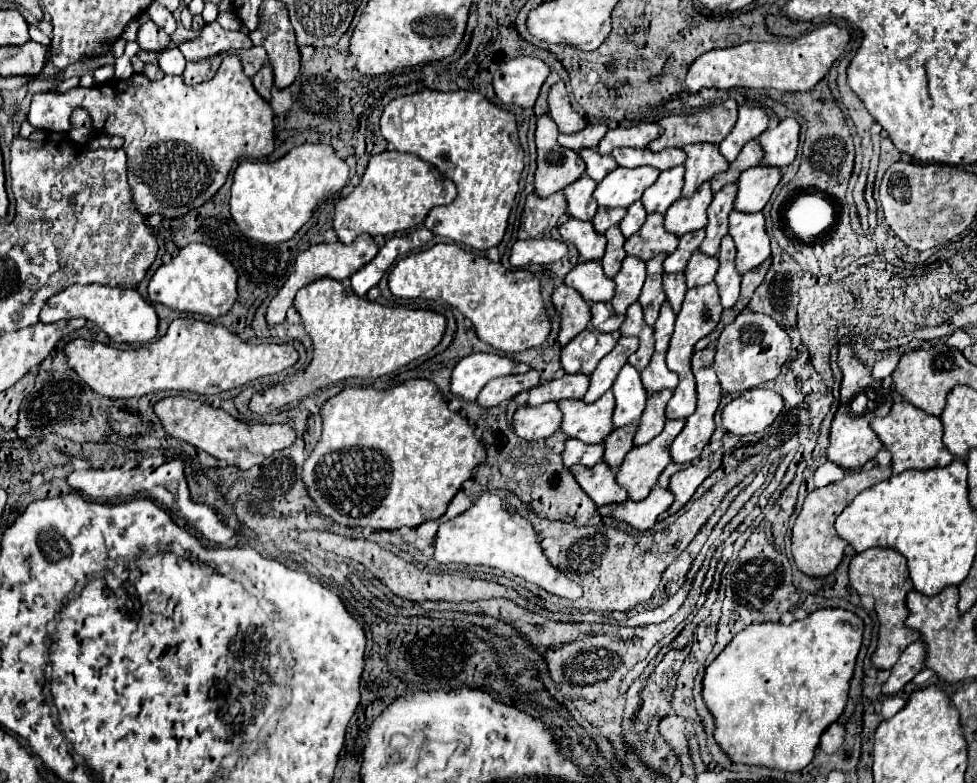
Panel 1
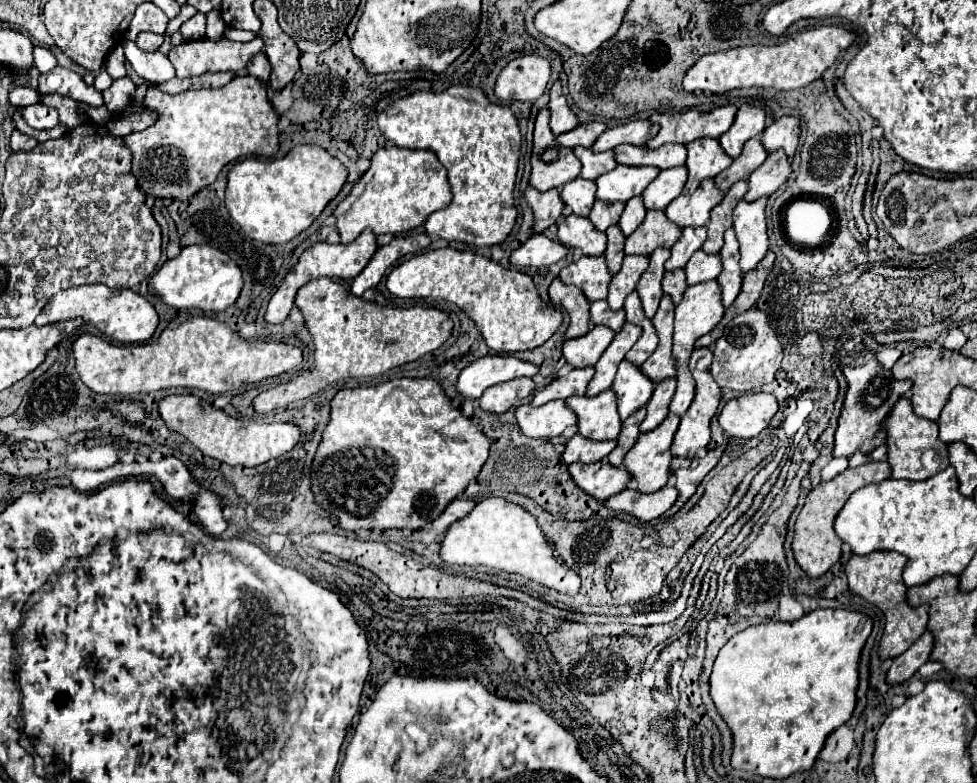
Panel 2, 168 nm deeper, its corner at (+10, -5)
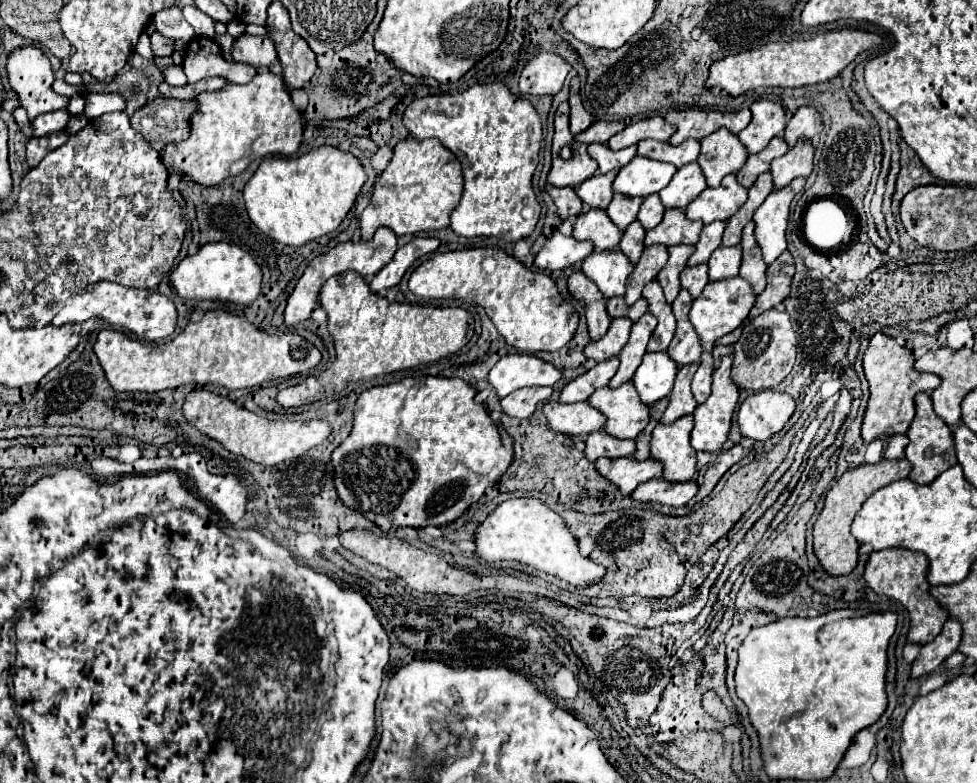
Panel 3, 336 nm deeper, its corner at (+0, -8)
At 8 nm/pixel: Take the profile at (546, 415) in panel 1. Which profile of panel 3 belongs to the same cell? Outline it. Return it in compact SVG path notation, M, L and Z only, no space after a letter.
M545 402L543 416L547 418L547 426L551 432L565 434L565 436L581 436L601 430L605 420L603 414L597 412L587 402L577 404L559 404L559 402Z

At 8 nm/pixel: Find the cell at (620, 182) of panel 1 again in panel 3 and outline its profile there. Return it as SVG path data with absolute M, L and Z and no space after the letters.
M635 156L627 168L621 168L613 180L613 192L623 196L649 196L659 192L675 174L675 166L663 164L657 160L647 160L643 156Z

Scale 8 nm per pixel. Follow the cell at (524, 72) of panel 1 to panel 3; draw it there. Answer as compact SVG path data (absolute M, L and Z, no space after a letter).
M543 52L525 64L519 78L519 90L529 96L555 96L569 70L571 66L561 56Z

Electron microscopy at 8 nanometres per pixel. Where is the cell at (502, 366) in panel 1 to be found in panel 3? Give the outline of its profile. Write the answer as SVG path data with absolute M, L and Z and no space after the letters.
M529 354L503 356L489 372L489 384L499 398L525 386L553 386L559 378L561 372L553 364Z

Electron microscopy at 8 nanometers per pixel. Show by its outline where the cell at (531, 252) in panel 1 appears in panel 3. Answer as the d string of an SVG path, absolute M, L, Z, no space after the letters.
M557 236L549 238L545 246L535 256L535 266L541 270L563 270L573 266L577 260L585 260L587 254L593 252L591 242L579 242L573 236Z

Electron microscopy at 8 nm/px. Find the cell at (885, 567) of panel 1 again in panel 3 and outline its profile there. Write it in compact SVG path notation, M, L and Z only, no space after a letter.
M901 548L873 552L869 556L865 572L863 572L865 582L877 594L895 598L899 604L905 606L905 610L911 616L907 642L921 644L921 646L935 640L935 636L941 632L941 628L947 620L947 612L943 612L943 608L937 604L937 600L931 600L931 596L929 596L929 584L925 580L925 572L927 572L927 558L921 552L915 554L911 550L901 550Z

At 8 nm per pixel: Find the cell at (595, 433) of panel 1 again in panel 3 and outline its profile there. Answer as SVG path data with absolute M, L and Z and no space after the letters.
M631 382L619 388L601 388L589 400L605 418L605 432L615 438L635 438L649 422L649 408L639 400Z

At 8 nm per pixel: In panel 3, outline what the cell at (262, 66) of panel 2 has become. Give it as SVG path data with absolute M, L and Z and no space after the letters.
M239 36L233 44L231 56L235 62L243 62L253 68L269 68L273 62L277 62L273 42L263 36Z

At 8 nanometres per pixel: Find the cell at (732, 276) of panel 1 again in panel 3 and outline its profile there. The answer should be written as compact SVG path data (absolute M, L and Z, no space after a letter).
M749 222L743 228L743 238L741 238L741 248L743 248L743 262L741 262L741 272L739 276L745 278L751 284L753 294L761 294L765 288L765 262L761 258L759 246L755 244L753 238L753 222Z

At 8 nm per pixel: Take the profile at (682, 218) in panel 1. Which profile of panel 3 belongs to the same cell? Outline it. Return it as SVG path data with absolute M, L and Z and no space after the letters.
M729 174L717 188L705 188L701 196L697 196L687 208L687 220L699 220L703 224L711 224L715 220L727 220L733 216L741 204L747 200L747 188L739 186L735 176Z

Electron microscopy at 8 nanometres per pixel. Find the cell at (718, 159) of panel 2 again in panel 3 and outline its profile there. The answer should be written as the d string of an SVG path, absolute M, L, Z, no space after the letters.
M721 128L701 140L701 154L697 164L707 178L707 186L713 188L721 184L723 176L737 174L743 168L747 156L749 154L743 150L743 144L739 144L739 138Z

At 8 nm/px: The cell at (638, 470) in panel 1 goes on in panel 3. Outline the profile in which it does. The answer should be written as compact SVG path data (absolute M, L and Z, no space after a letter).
M687 414L675 424L657 424L651 438L651 458L663 464L663 480L689 482L695 476L695 450L689 444L693 416Z

